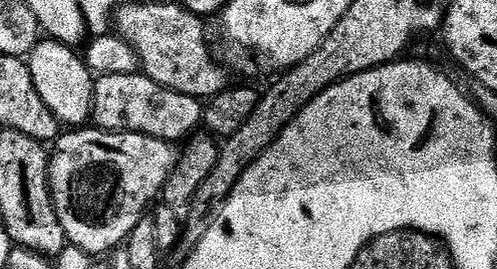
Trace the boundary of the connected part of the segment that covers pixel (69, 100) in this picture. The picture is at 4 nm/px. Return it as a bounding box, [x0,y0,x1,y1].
[26,37,94,129]

